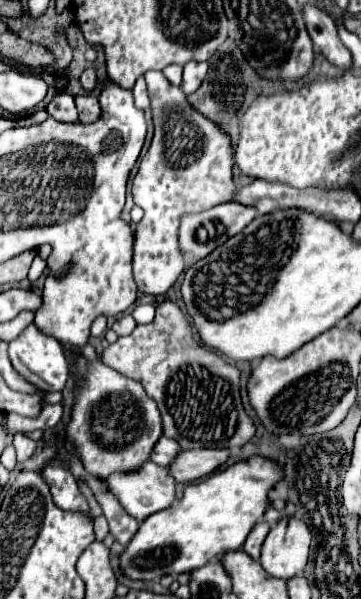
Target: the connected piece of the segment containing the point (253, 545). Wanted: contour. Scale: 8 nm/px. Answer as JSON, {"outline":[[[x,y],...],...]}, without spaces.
{"outline":[[[258,522],[258,524],[254,524],[254,528],[250,530],[246,542],[242,544],[242,550],[244,550],[246,554],[250,554],[254,560],[260,558],[260,546],[262,546],[262,542],[264,542],[268,530],[270,530],[270,526],[268,526],[266,522]]]}

